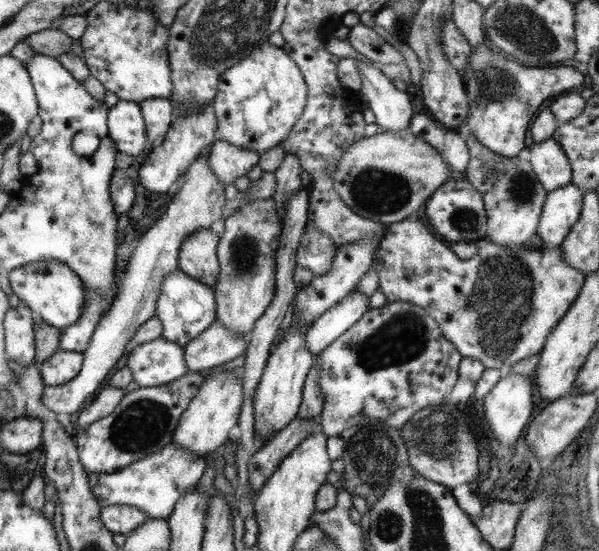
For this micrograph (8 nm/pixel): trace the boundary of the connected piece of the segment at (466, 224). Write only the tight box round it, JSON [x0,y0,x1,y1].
[423,177,485,243]

